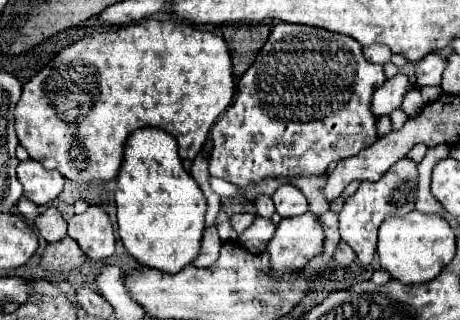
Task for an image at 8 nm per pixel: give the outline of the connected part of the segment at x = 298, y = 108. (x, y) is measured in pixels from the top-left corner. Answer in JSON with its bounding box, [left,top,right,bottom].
[209,23,385,187]

